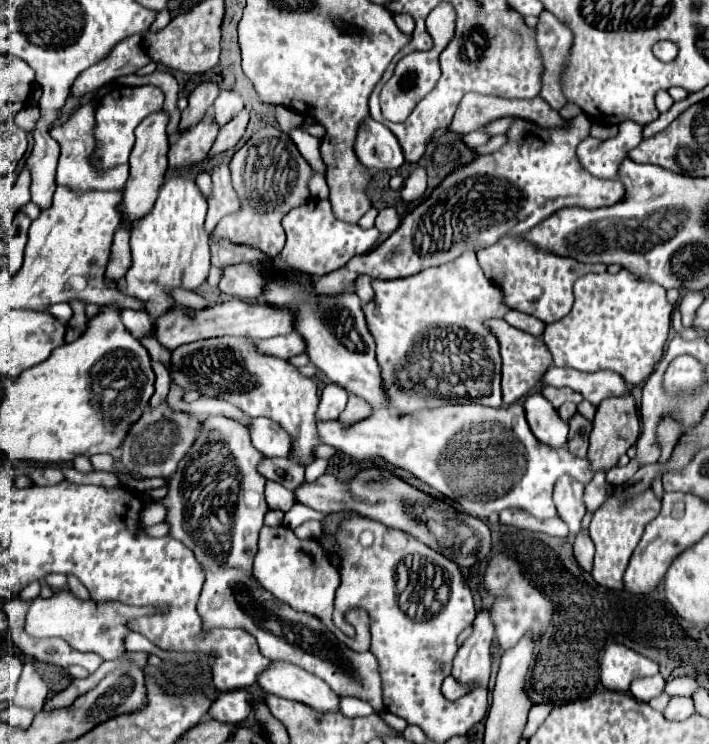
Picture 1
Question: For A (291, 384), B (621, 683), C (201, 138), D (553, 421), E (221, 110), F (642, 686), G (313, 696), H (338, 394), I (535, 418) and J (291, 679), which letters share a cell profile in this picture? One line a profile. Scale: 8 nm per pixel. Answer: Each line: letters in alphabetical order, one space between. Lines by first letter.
A
B
C
D I
E
F
G J
H

